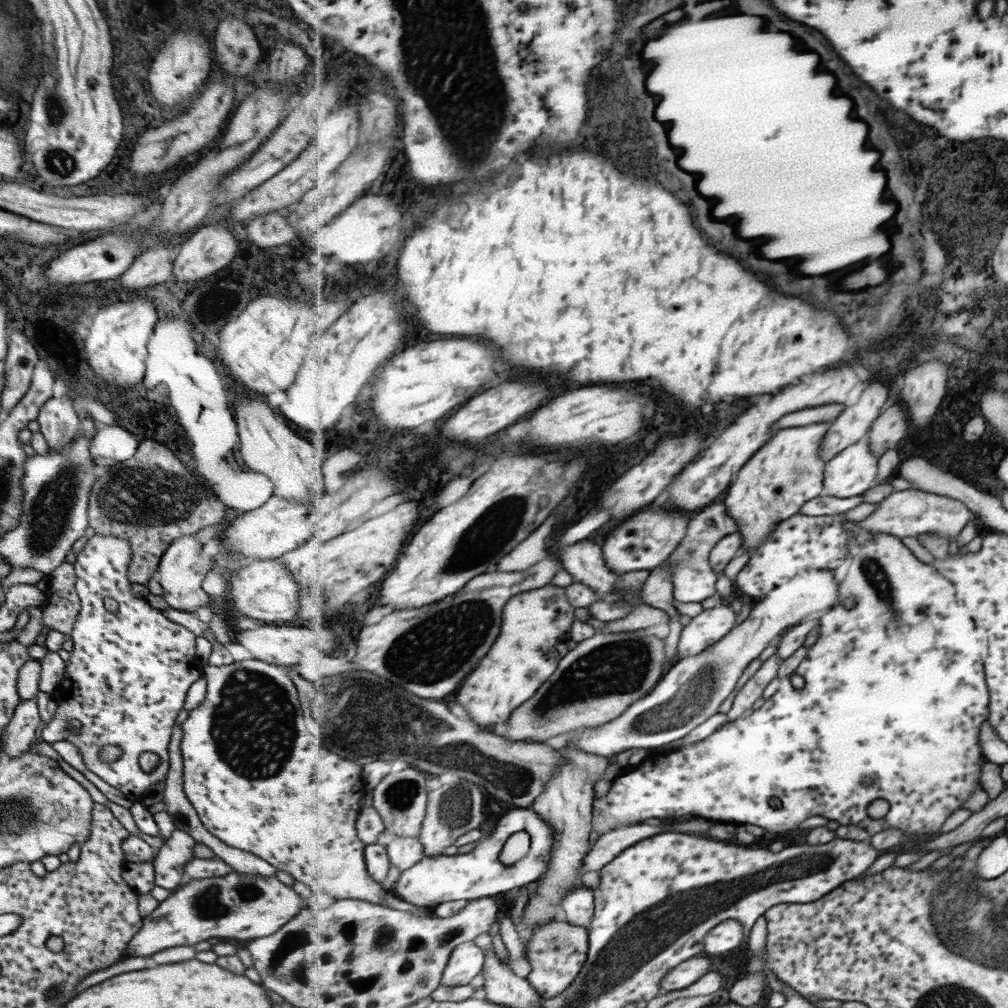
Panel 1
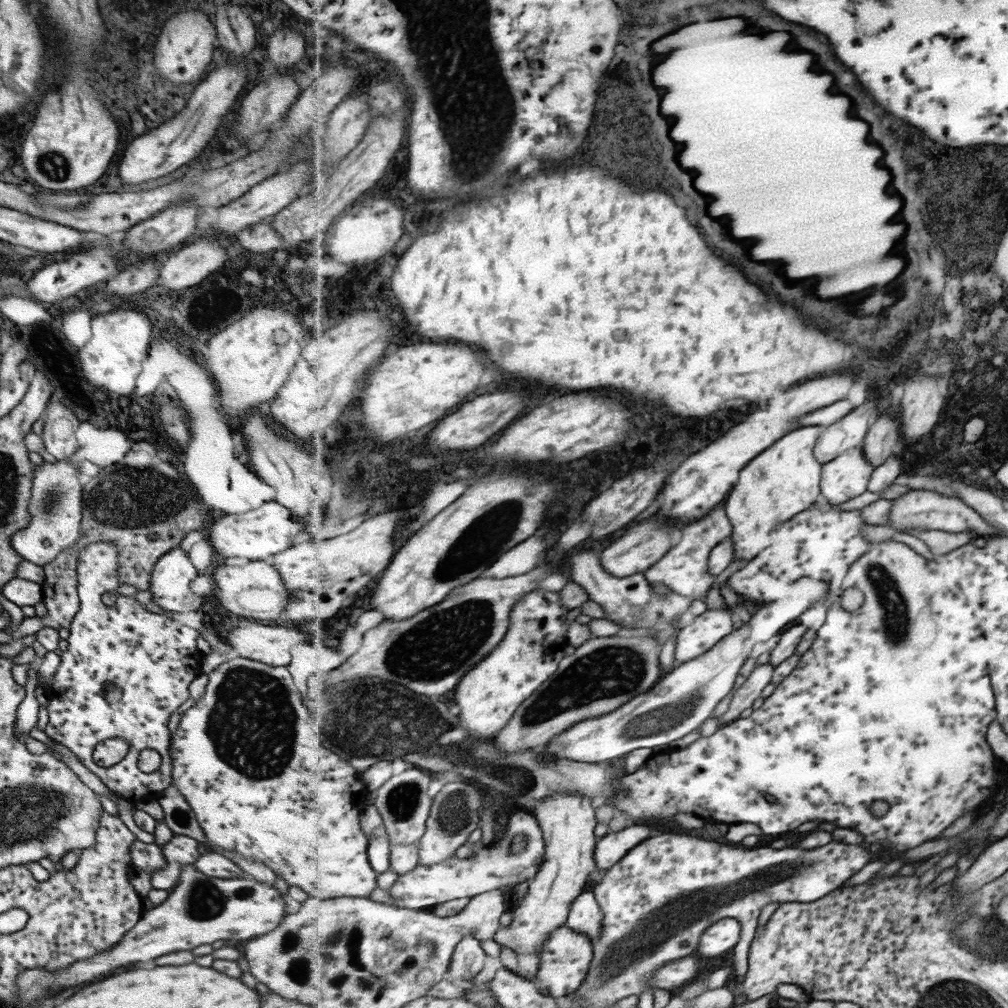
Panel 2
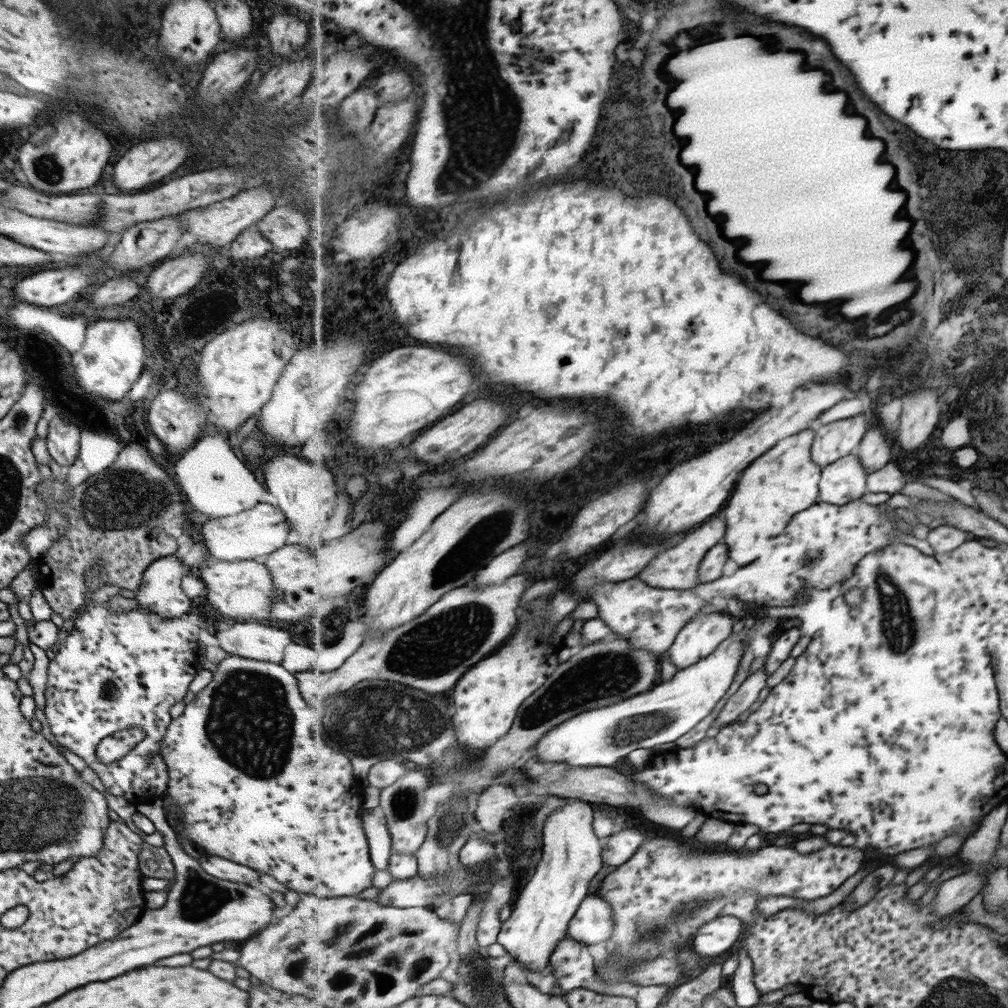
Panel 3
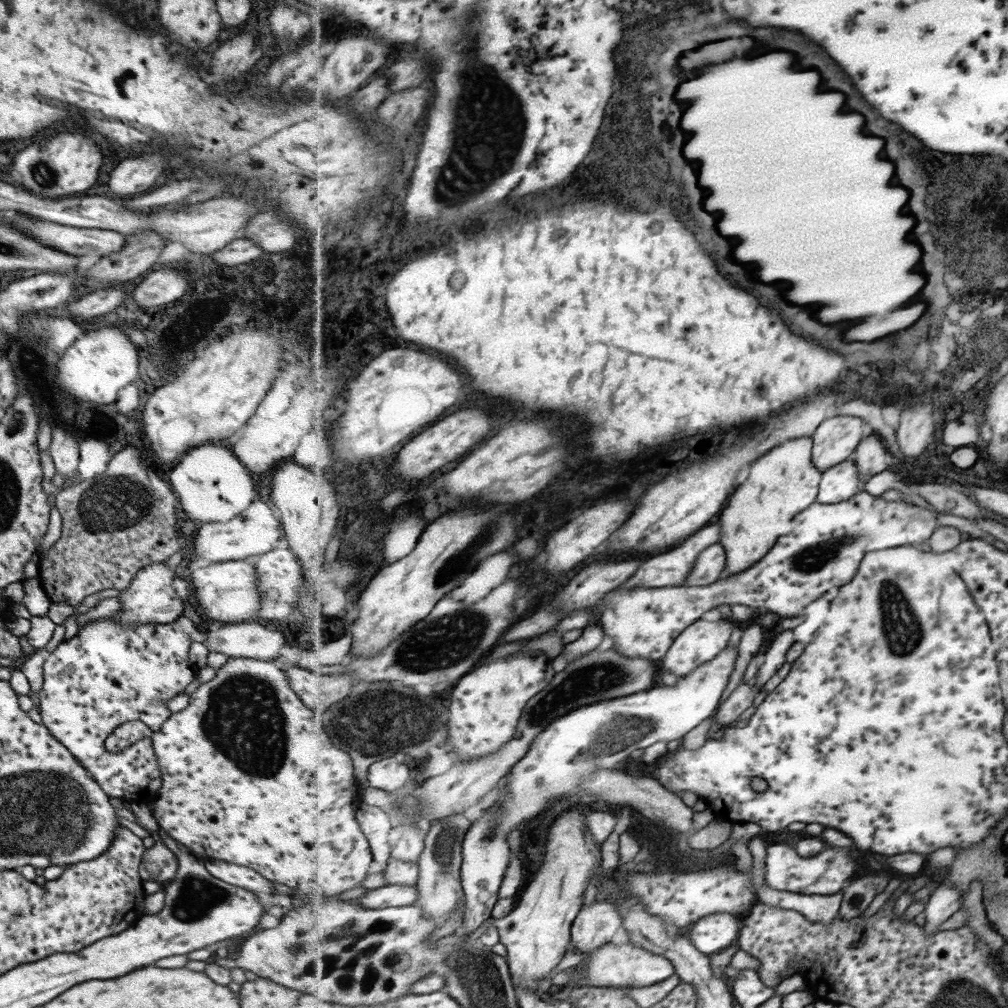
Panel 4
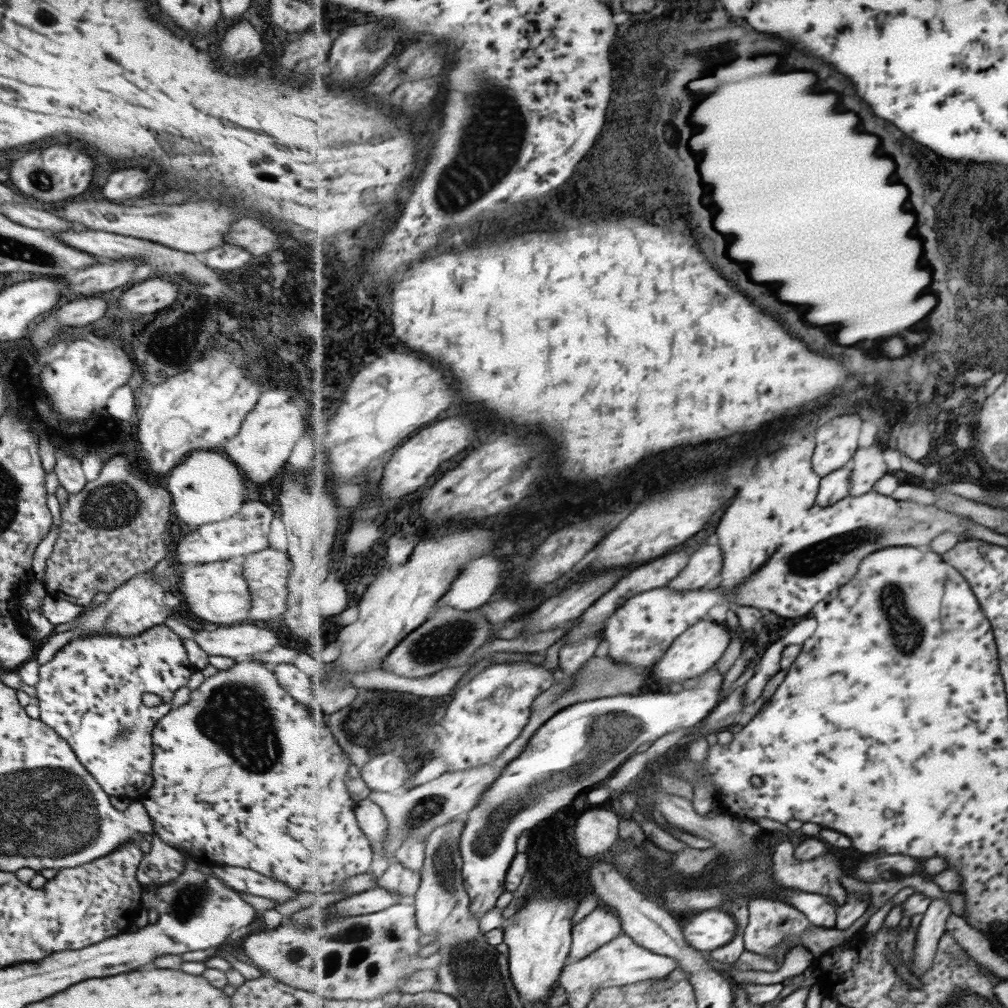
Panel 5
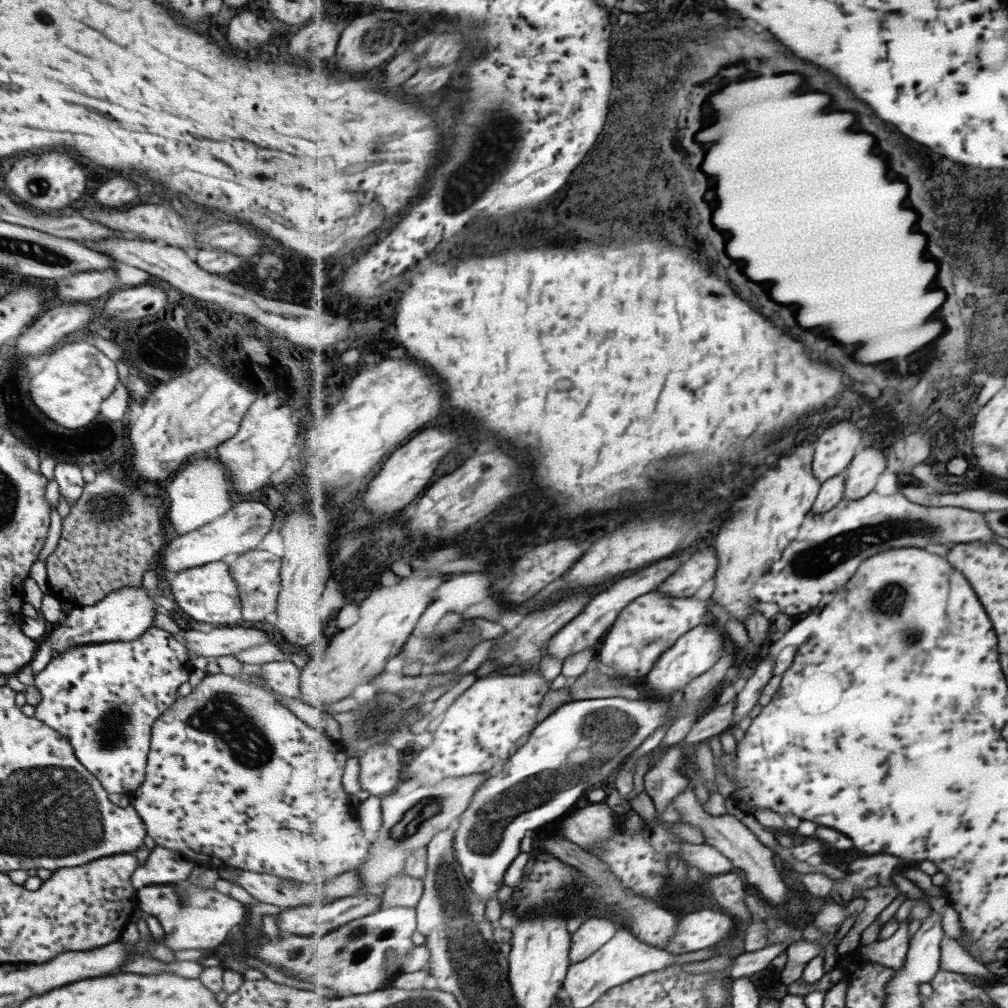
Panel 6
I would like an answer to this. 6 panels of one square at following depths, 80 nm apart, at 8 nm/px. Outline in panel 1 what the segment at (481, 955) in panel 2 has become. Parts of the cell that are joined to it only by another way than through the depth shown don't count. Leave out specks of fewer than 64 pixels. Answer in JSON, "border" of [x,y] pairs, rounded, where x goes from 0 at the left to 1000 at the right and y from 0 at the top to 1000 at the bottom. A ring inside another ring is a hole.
{"border":[[[469,934],[461,935],[452,939],[448,950],[440,962],[439,978],[461,978],[477,966],[480,961],[482,948],[480,941],[473,939]]]}

